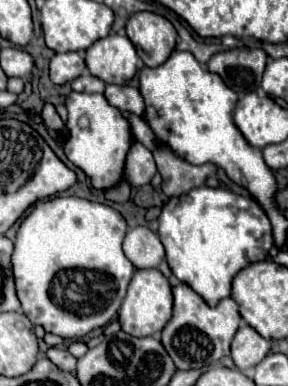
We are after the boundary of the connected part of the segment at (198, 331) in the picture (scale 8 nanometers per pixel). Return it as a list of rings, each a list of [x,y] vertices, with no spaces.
[[[178,284],[174,288],[174,314],[164,326],[160,340],[180,370],[214,366],[222,358],[230,356],[230,342],[238,330],[238,324],[240,312],[232,298],[224,298],[218,306],[212,308],[188,284]]]

